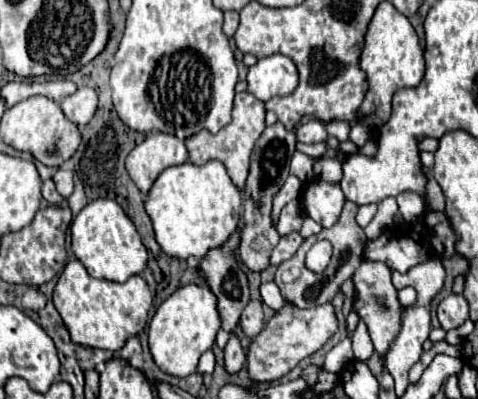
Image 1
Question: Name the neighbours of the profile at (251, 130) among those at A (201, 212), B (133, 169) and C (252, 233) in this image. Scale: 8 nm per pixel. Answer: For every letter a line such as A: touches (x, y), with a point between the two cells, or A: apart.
A: touches (225, 169)
B: touches (186, 150)
C: touches (250, 158)

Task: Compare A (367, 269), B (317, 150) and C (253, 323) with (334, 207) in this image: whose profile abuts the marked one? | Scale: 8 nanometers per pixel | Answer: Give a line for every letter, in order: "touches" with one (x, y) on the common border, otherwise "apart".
A: apart
B: apart
C: apart

